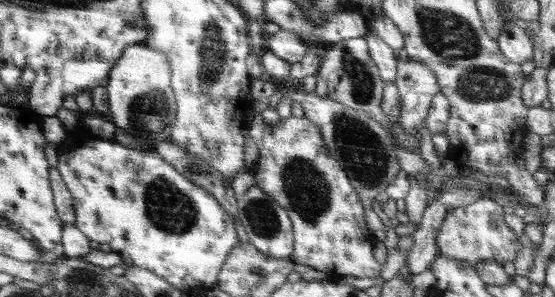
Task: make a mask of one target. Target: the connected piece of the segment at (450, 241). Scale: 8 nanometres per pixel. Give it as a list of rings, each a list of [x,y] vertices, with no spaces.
[[[480,197],[467,207],[451,209],[442,225],[436,229],[440,256],[450,256],[475,267],[475,263],[492,260],[499,264],[514,261],[524,244],[516,231],[503,221],[503,207],[494,199]]]

